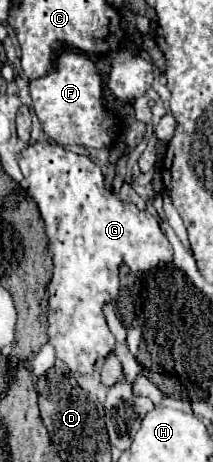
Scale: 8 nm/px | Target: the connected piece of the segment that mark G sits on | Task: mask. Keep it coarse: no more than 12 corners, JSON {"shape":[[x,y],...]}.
{"shape":[[18,154],[54,270],[48,342],[90,374],[118,266],[172,262],[158,220],[88,156]]}

